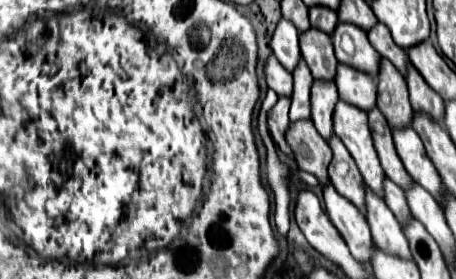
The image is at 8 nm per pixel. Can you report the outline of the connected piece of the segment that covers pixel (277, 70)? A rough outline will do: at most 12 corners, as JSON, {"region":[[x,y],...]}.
{"region":[[271,54],[265,80],[279,96],[291,96],[293,78]]}

